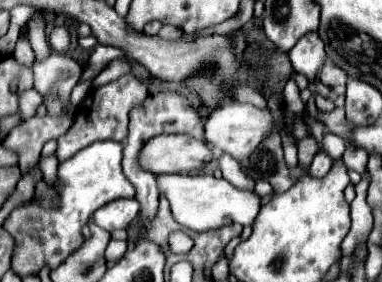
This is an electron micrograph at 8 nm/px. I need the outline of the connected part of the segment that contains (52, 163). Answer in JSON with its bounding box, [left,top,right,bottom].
[41,153,59,181]

